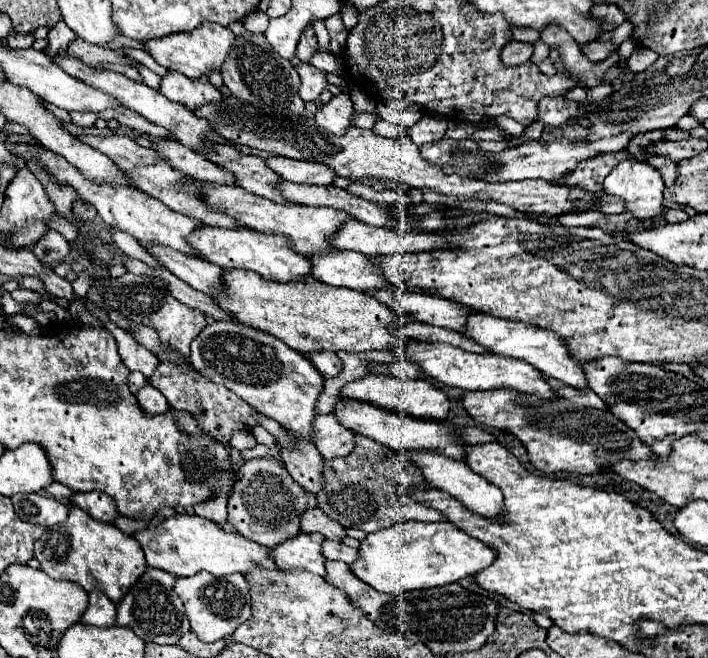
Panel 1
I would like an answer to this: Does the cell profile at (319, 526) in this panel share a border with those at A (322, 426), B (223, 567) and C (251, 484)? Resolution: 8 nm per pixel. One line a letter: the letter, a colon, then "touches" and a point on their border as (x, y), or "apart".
A: apart
B: apart
C: touches (301, 514)

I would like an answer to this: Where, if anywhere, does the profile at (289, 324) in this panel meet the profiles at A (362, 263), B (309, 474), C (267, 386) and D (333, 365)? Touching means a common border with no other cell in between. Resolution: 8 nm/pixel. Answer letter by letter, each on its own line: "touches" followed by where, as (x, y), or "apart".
A: touches (337, 286)
B: apart
C: touches (278, 338)
D: touches (322, 351)

